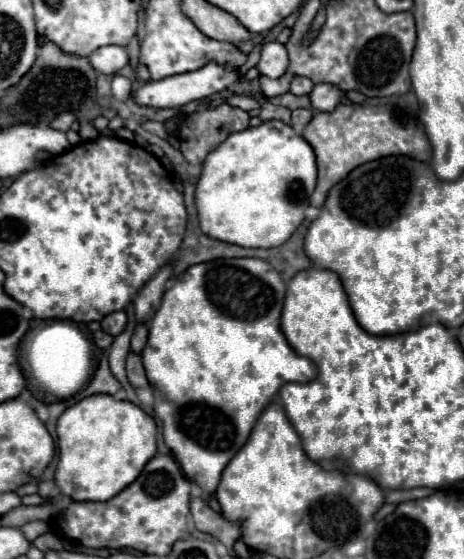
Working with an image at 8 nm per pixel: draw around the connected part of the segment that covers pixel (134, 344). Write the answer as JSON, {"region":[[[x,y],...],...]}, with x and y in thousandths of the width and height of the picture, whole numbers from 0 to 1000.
{"region":[[[315,580],[310,583],[293,583],[293,590],[289,590],[289,601],[284,601],[284,612],[280,612],[280,626],[289,630],[289,633],[302,633],[306,630],[306,623],[315,619],[315,605],[319,605],[319,587],[315,587]]]}

